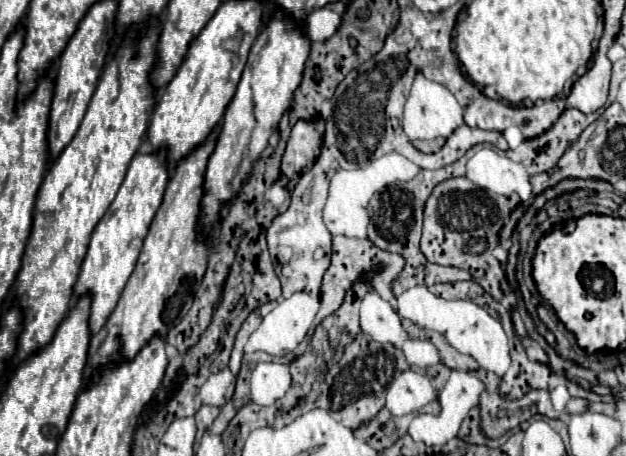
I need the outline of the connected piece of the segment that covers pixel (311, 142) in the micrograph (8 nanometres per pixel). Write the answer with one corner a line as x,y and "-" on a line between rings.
299,119
289,135
287,149
281,161
281,173
285,177
293,177
301,171
307,171
309,165
321,151
321,135
315,129
313,121

